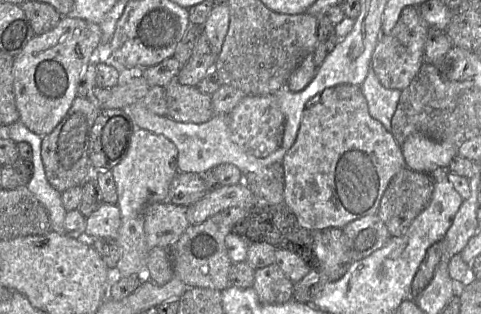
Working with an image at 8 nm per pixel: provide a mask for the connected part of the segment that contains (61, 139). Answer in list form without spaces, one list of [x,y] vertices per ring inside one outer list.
[[[77,96],[59,125],[42,138],[41,156],[46,177],[51,186],[60,193],[76,186],[82,186],[94,174],[89,146],[91,132],[99,112],[100,106],[95,100]]]

